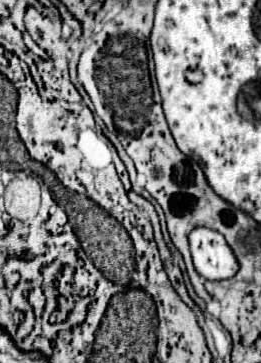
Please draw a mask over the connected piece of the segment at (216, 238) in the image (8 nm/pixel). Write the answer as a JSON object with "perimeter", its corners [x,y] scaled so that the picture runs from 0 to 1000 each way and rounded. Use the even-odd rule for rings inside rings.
{"perimeter":[[[747,628],[724,645],[732,705],[747,744],[793,771],[870,771],[916,744],[908,711],[885,694],[862,650],[824,634]]]}

